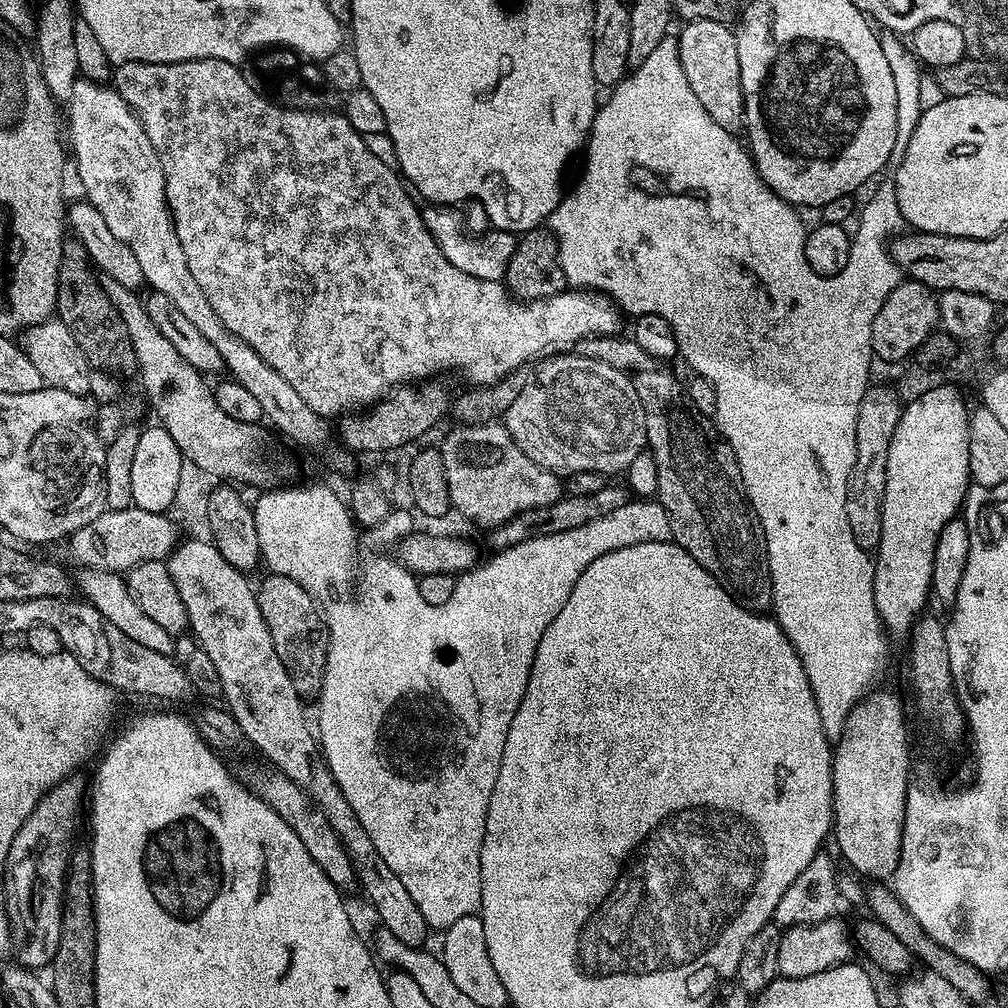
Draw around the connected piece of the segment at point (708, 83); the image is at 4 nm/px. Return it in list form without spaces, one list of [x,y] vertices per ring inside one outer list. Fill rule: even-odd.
[[[689,20],[685,28],[678,32],[678,54],[682,58],[682,71],[686,74],[686,82],[690,82],[690,90],[698,97],[698,102],[722,126],[722,130],[733,134],[739,133],[744,126],[744,99],[742,98],[742,70],[738,66],[738,42],[736,33],[729,25],[713,20]]]

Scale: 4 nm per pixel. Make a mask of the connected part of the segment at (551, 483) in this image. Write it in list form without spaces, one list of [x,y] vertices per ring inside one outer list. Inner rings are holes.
[[[503,423],[460,424],[439,445],[453,509],[491,530],[535,508],[549,508],[562,495],[559,475],[538,466],[514,442]]]

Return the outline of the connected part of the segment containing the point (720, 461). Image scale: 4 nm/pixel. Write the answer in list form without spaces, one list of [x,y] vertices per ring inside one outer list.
[[[656,367],[645,372],[636,372],[634,383],[644,411],[647,447],[657,463],[656,496],[670,518],[672,540],[682,550],[689,552],[694,562],[705,568],[743,608],[749,608],[751,612],[767,613],[772,607],[772,579],[764,527],[748,500],[734,450],[720,435],[715,423],[694,406],[688,397],[687,387],[682,380],[680,384],[678,377]]]

